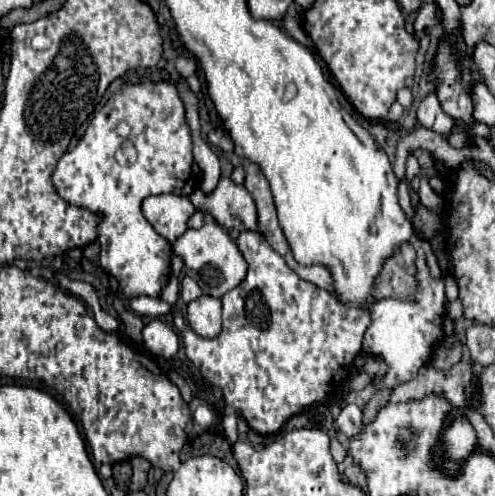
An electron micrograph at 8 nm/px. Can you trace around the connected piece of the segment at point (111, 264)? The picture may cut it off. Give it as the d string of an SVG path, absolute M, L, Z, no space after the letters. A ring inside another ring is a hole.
M136 82L136 84L124 84L120 90L116 90L110 100L102 106L102 110L92 118L90 126L86 128L82 140L78 146L70 152L66 152L52 174L52 184L72 206L86 208L90 212L98 212L98 236L100 236L100 268L116 278L118 290L124 294L124 298L132 300L138 296L160 296L162 288L168 282L168 266L172 256L172 246L156 234L154 228L146 222L142 214L142 200L152 194L182 194L188 186L194 188L200 180L198 164L192 156L192 132L186 124L186 108L182 104L182 98L174 84L170 82ZM126 120L132 126L130 136L124 140L114 132L114 126Z

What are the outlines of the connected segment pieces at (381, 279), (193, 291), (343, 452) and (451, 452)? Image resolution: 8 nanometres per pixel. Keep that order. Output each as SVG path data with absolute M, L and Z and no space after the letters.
M402 244L390 258L384 260L382 272L374 280L372 302L382 298L410 298L416 290L414 280L414 248Z
M184 276L184 278L182 278L182 282L180 282L180 298L188 304L188 302L192 302L192 300L200 298L200 296L202 296L200 286L198 286L190 276Z
M334 437L331 438L330 452L337 464L341 463L347 456L347 449Z
M464 418L454 420L446 430L444 430L444 470L448 474L456 474L460 464L468 458L468 454L474 452L478 438L476 438L476 430L472 428L472 424Z

